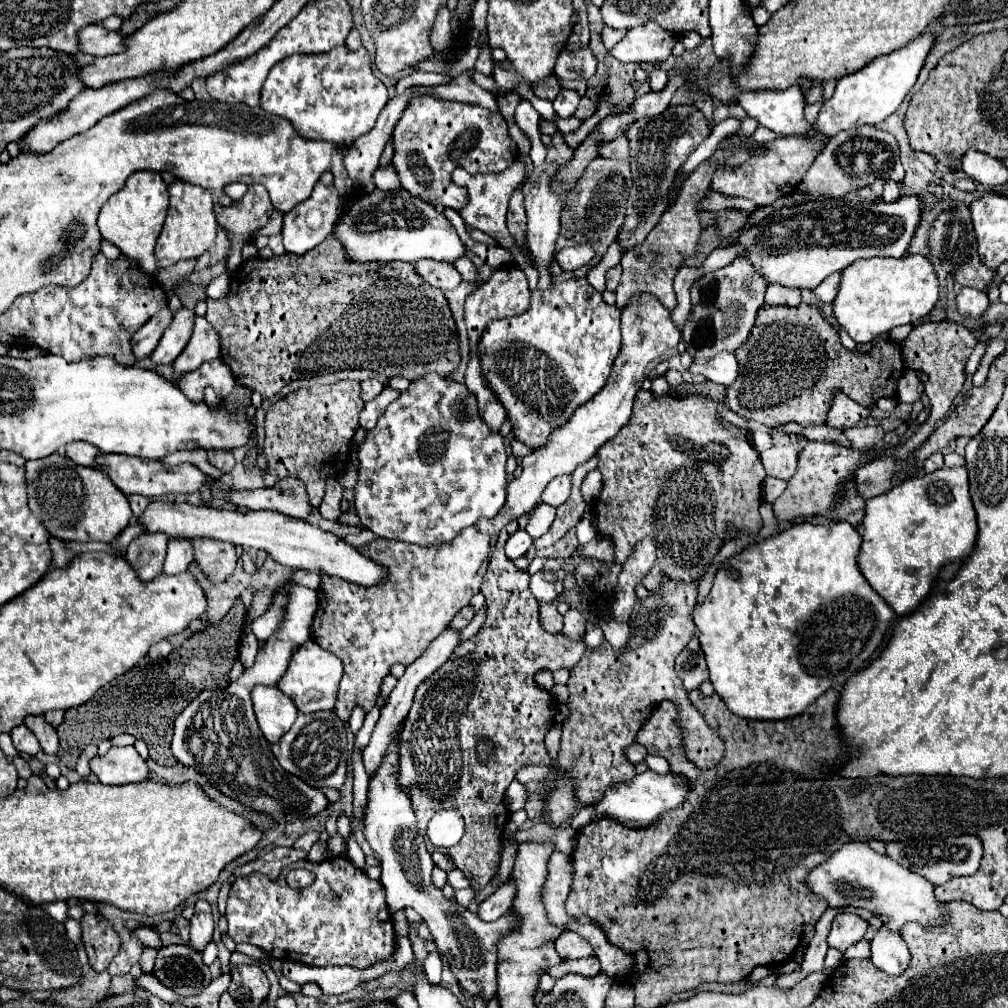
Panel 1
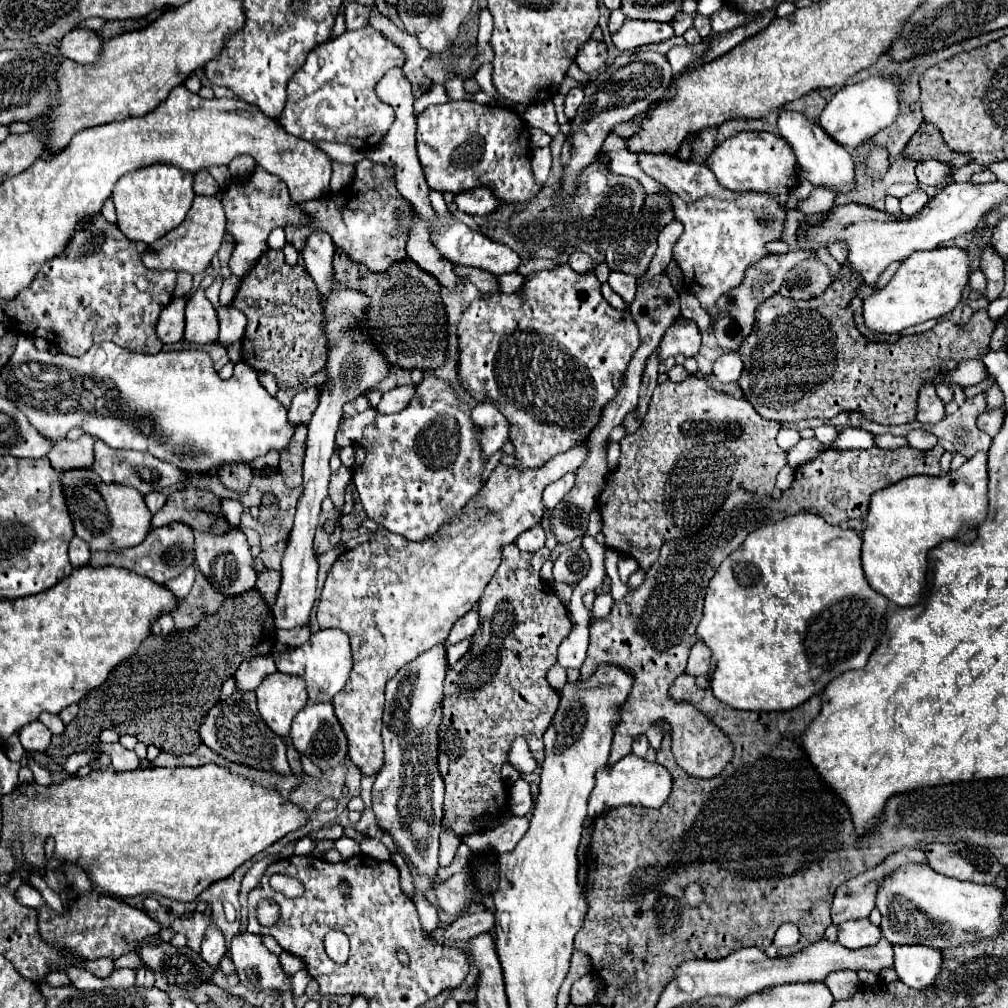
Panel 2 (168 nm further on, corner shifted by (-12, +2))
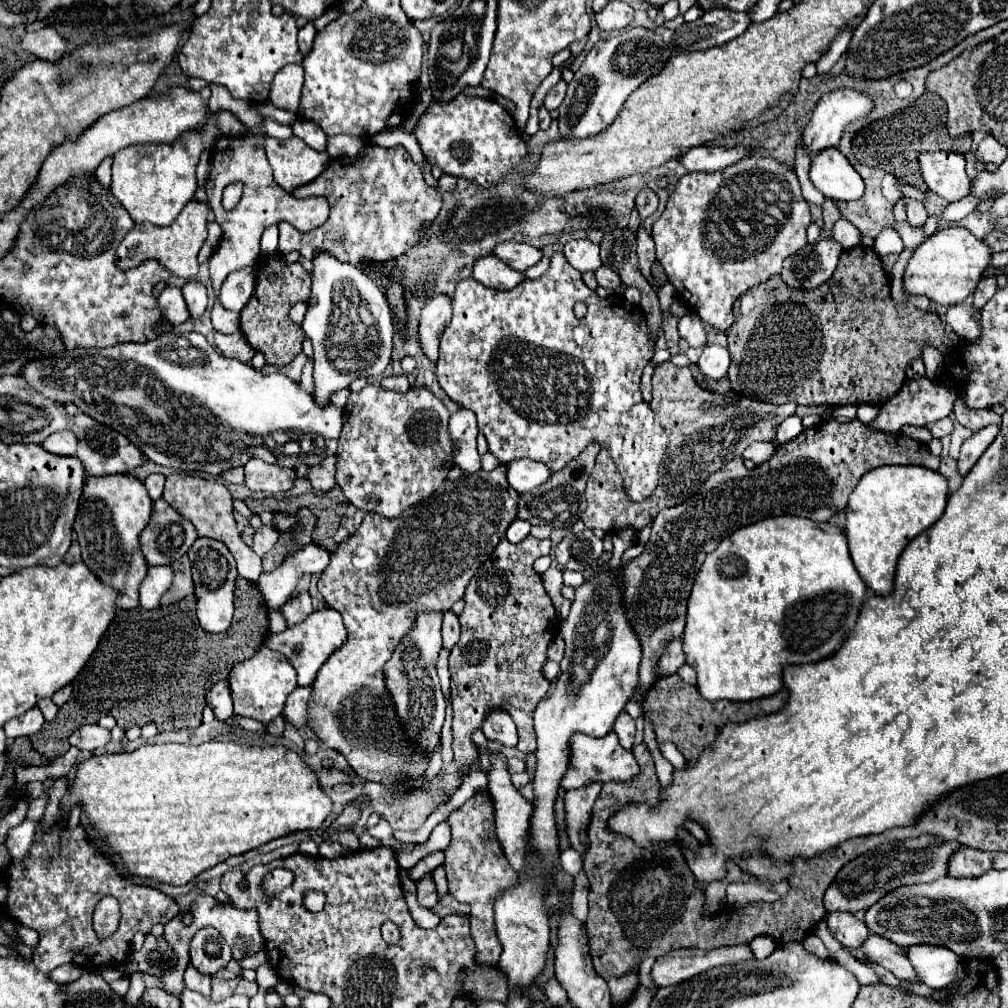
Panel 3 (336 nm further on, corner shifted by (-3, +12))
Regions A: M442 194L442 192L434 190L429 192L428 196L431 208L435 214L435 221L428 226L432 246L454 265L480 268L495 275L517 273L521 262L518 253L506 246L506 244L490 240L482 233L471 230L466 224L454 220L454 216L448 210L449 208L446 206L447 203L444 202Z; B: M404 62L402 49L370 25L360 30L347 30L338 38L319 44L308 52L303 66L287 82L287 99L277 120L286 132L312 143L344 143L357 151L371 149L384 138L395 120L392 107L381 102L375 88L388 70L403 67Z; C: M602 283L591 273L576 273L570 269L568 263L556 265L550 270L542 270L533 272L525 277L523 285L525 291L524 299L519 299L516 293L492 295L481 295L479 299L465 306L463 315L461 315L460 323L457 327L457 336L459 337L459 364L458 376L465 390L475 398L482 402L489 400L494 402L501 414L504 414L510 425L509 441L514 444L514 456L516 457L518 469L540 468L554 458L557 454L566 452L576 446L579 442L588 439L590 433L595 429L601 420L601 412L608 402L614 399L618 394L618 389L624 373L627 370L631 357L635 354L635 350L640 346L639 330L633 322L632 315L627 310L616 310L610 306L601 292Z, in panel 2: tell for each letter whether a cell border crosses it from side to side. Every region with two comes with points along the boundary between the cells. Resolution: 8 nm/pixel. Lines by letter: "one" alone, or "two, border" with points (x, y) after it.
A: one
B: one
C: one

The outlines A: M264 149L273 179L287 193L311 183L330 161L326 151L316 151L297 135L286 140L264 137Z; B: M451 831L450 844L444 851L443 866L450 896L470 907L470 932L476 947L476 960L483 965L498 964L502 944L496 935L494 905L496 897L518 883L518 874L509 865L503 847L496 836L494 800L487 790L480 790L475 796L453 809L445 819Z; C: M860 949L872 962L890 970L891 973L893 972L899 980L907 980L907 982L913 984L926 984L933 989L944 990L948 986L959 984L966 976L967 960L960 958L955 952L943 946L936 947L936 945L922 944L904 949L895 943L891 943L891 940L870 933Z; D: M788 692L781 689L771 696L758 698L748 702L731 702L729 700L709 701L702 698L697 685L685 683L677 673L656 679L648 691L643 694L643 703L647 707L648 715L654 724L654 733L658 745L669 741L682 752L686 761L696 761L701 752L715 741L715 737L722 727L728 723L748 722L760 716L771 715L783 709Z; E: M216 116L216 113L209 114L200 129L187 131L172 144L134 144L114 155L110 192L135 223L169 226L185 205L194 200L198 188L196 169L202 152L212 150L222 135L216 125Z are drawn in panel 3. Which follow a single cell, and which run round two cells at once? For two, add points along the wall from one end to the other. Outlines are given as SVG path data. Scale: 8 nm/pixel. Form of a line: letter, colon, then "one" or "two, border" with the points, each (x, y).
A: one
B: one
C: two, border (907, 949), (906, 957), (914, 967), (922, 983)
D: one
E: one

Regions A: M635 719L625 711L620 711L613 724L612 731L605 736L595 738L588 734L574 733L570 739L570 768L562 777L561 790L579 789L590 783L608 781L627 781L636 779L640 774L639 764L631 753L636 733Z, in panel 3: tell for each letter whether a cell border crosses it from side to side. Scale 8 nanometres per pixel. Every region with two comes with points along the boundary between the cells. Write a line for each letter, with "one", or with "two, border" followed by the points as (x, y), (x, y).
A: two, border (612, 731), (616, 734), (618, 742), (625, 749), (630, 750)

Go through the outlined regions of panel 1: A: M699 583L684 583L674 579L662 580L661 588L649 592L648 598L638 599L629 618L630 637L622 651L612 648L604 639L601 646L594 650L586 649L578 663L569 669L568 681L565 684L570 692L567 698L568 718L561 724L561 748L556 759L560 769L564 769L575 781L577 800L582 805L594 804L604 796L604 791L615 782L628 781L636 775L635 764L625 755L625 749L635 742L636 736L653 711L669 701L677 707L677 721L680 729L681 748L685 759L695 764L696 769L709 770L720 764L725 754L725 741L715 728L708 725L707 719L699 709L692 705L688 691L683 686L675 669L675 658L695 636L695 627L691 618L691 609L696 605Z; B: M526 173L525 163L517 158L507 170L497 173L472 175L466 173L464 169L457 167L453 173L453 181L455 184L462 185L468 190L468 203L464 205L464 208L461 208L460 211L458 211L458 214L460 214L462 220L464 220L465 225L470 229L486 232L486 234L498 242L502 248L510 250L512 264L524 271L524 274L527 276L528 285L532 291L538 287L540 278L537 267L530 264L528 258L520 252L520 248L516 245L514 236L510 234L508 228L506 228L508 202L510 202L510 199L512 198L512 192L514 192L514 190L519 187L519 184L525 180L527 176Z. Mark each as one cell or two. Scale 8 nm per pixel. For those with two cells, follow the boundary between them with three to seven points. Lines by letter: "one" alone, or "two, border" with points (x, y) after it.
A: one
B: one

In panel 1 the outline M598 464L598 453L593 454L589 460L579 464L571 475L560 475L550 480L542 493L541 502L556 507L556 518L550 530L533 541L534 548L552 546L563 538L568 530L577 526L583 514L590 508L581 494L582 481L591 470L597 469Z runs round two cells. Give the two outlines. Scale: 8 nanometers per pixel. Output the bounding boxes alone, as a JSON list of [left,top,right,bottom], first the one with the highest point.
[[533,453,599,549],[541,475,571,507]]

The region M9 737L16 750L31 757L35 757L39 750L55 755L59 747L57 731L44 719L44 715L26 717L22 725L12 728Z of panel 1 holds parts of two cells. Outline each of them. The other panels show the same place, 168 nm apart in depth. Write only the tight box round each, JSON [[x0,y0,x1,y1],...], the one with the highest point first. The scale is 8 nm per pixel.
[[23,715,59,755],[9,724,41,757]]

